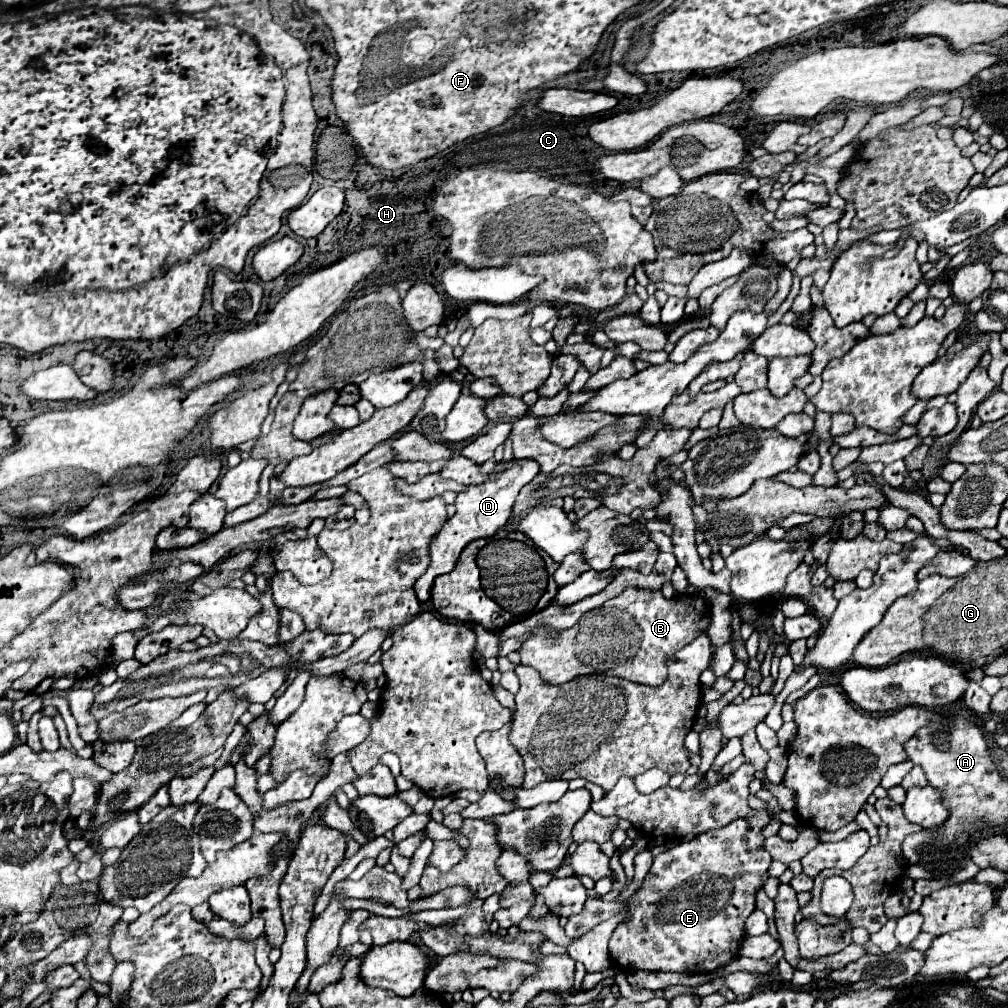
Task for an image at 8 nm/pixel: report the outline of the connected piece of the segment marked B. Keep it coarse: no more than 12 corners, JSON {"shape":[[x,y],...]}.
{"shape":[[625,588],[521,662],[549,684],[607,674],[663,684],[707,632],[699,594]]}

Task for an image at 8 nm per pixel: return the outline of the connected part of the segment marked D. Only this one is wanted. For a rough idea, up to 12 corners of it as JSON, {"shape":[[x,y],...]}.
{"shape":[[519,460],[457,496],[415,582],[427,602],[463,548],[507,524],[519,490],[539,474]]}

